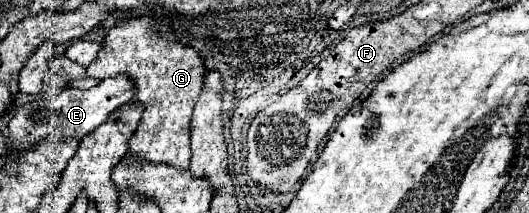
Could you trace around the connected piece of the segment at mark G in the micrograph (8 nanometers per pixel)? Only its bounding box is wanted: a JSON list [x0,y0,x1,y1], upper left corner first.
[86,16,206,170]

